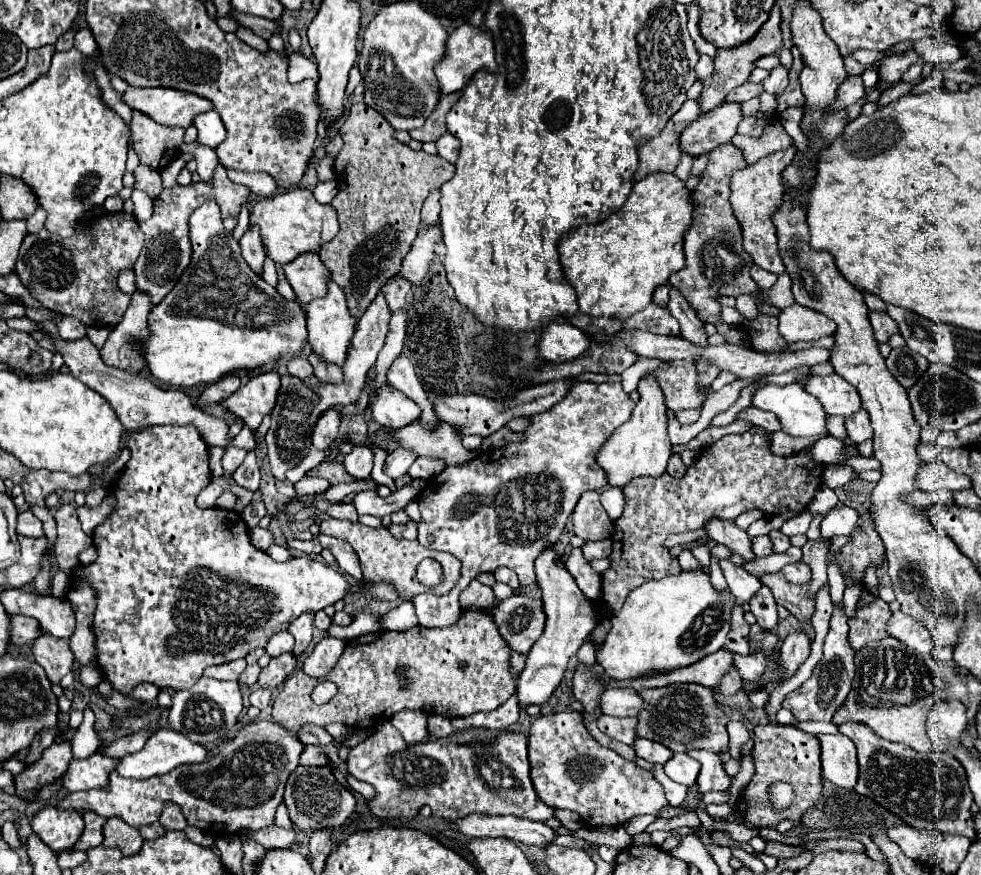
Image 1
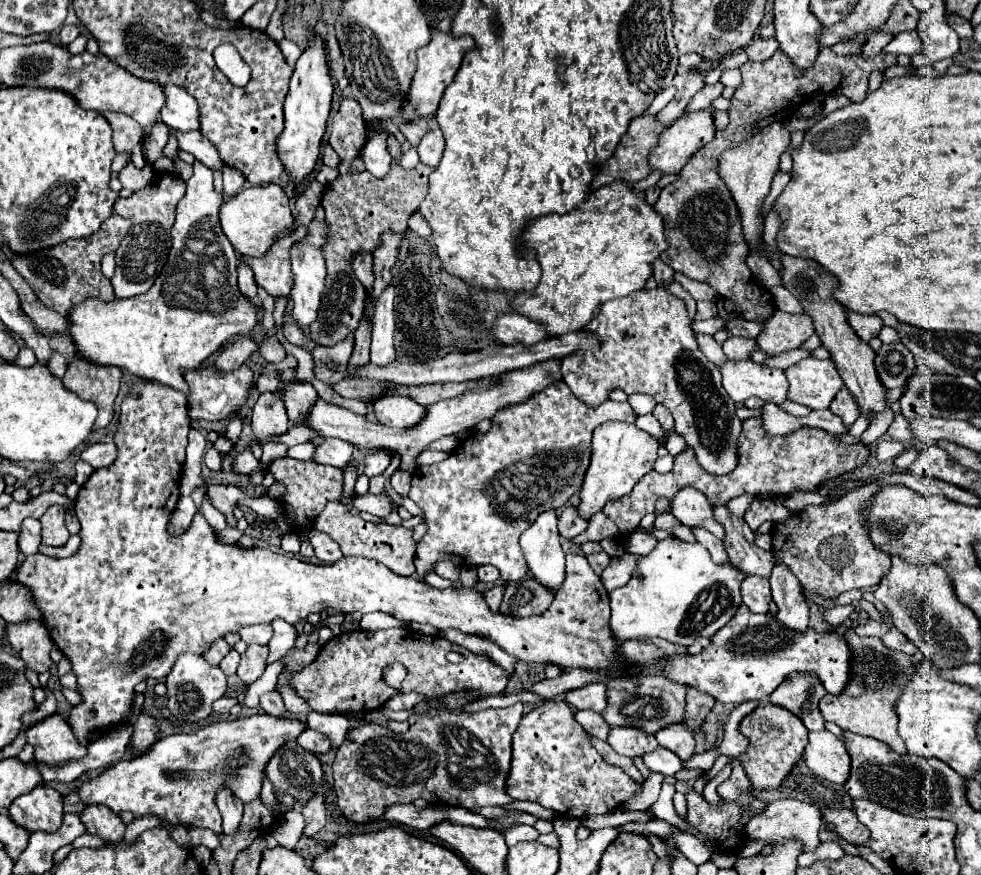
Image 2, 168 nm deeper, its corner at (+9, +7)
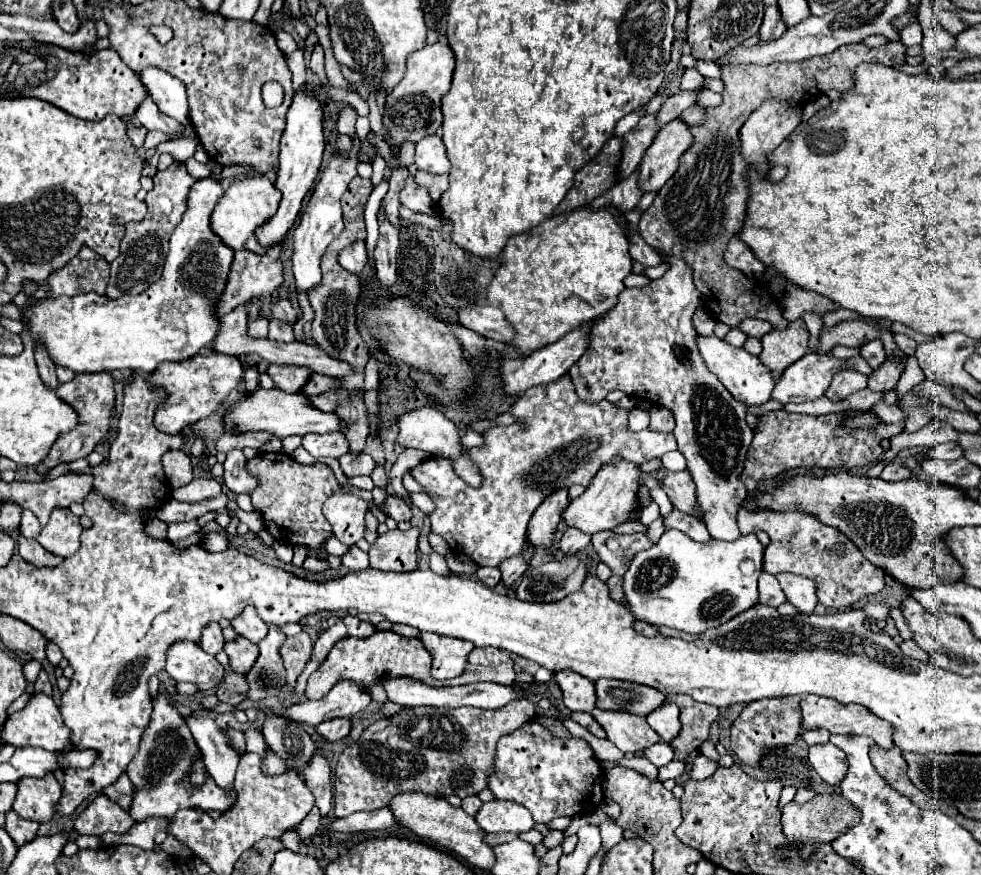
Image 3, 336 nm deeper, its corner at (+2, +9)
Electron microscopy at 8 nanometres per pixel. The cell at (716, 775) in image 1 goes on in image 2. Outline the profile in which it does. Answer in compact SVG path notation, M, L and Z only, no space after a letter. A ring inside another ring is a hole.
M669 724L669 728L661 728L661 732L657 732L655 738L659 746L665 746L667 750L675 752L681 760L689 760L693 756L693 732L689 732L683 724Z

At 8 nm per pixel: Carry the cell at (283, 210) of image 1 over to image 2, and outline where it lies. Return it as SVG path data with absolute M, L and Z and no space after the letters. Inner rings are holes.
M277 184L249 186L221 204L219 222L221 222L221 230L225 232L225 236L229 238L229 242L239 254L263 256L271 248L271 244L277 240L277 236L291 228L293 224L291 200L285 194L285 190Z

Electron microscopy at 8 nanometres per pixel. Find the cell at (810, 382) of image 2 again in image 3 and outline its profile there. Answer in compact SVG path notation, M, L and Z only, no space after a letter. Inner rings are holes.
M812 352L812 354L806 354L804 358L800 358L798 362L794 362L792 366L788 366L788 370L778 380L776 390L772 392L772 398L780 400L782 404L786 404L786 402L802 404L802 402L808 402L808 400L818 400L818 398L824 396L824 392L828 390L828 386L832 384L834 376L840 370L856 370L856 372L872 374L872 368L868 366L868 362L862 356L844 360L844 358L834 358L834 356L826 354L826 352Z

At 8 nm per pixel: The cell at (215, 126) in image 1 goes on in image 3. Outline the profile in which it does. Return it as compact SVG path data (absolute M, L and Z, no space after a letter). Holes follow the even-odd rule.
M148 68L148 70L140 72L140 80L148 88L156 106L166 116L170 116L182 124L190 124L186 86L178 78L172 78L170 74L166 74L158 68Z

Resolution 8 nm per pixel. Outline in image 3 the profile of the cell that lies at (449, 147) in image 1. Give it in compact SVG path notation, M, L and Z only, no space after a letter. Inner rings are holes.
M430 134L416 144L416 162L418 170L426 170L432 174L446 174L450 170L450 162L446 158L446 150L442 138L438 134Z

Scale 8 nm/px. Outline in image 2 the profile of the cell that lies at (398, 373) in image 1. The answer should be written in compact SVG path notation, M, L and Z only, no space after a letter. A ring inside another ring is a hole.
M393 282L381 292L375 300L373 330L371 330L371 362L373 364L391 364L395 362L393 348L393 330L395 330L395 310L393 310L395 286Z

